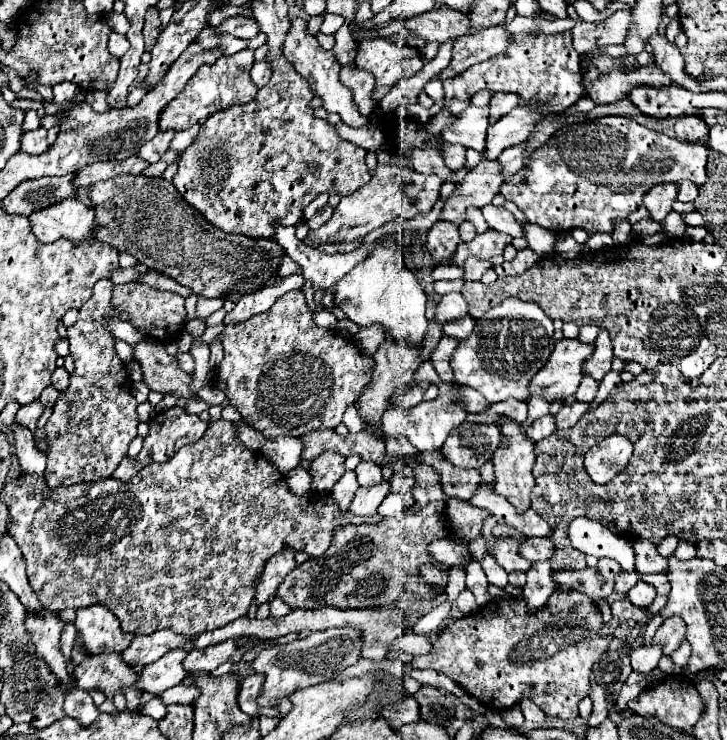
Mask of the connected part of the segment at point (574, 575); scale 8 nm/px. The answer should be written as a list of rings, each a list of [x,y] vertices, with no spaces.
[[[602,557],[598,559],[596,567],[586,567],[582,571],[560,569],[560,573],[554,573],[554,585],[566,593],[580,591],[590,599],[606,599],[612,593],[612,581],[620,571],[622,567],[618,561]]]

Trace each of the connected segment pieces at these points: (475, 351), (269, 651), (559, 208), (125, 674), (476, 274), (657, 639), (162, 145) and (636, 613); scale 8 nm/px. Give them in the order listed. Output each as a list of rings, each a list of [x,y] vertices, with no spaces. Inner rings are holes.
[[[508,297],[504,303],[490,309],[476,321],[468,339],[458,343],[452,353],[452,369],[456,381],[480,391],[488,401],[524,399],[528,395],[528,381],[542,369],[554,349],[554,325],[536,303],[526,303]]]
[[[326,629],[310,633],[304,639],[296,639],[288,645],[270,645],[262,649],[256,659],[250,663],[254,673],[264,675],[262,693],[258,695],[260,707],[278,707],[280,699],[288,697],[296,689],[304,689],[308,685],[318,685],[334,677],[334,673],[358,663],[360,659],[360,633],[358,629]]]
[[[600,117],[592,121],[572,123],[558,129],[542,147],[536,150],[530,160],[518,173],[512,175],[501,186],[500,193],[505,199],[518,205],[518,209],[536,223],[552,233],[570,229],[584,229],[588,235],[612,233],[614,219],[624,219],[642,205],[642,197],[650,187],[664,181],[692,181],[702,187],[708,181],[706,161],[708,147],[704,143],[682,143],[668,135],[650,131],[636,121],[624,121],[626,117]]]
[[[76,641],[72,659],[76,665],[76,687],[80,689],[100,689],[108,695],[108,699],[112,699],[114,693],[122,689],[138,689],[138,673],[134,673],[134,669],[126,665],[120,655],[88,655],[78,649]]]
[[[476,259],[476,261],[464,261],[462,267],[464,267],[464,279],[480,279],[492,267],[492,263]]]
[[[670,617],[670,619],[664,619],[664,623],[656,631],[652,644],[662,645],[664,653],[670,655],[682,643],[684,637],[686,637],[684,621],[680,617]]]
[[[158,131],[152,141],[148,141],[146,145],[142,145],[142,149],[140,149],[138,155],[140,155],[144,161],[148,161],[148,163],[156,163],[156,161],[166,153],[172,137],[174,137],[174,131],[164,131],[164,133]]]
[[[628,597],[616,599],[616,601],[610,605],[610,609],[612,609],[612,615],[614,615],[620,623],[626,623],[626,621],[630,620],[638,623],[638,621],[642,621],[642,619],[646,617],[646,609],[640,609],[632,605]]]

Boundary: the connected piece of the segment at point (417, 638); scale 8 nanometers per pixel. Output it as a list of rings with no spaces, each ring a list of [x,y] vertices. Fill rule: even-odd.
[[[412,631],[400,635],[392,645],[390,645],[390,651],[406,651],[410,655],[426,655],[430,653],[432,649],[432,643],[428,641],[426,635],[416,635]]]

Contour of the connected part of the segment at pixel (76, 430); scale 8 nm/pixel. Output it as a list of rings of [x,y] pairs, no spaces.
[[[100,279],[94,285],[94,295],[80,309],[78,323],[68,329],[68,343],[76,371],[70,375],[70,387],[66,393],[60,393],[46,423],[50,453],[44,479],[48,487],[110,477],[126,457],[130,441],[136,437],[138,403],[132,395],[132,381],[126,365],[114,349],[116,337],[108,331],[108,317],[122,319],[122,313],[112,307],[112,281]]]

